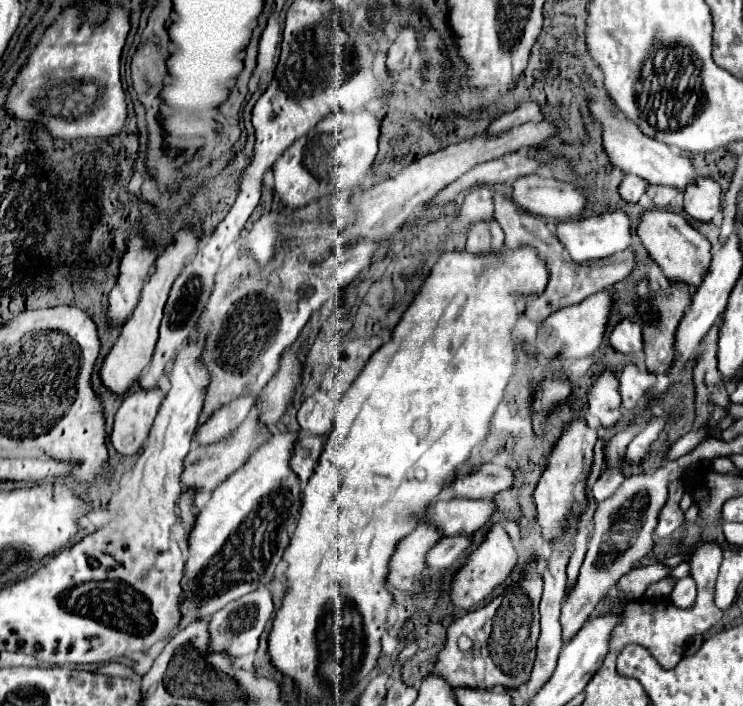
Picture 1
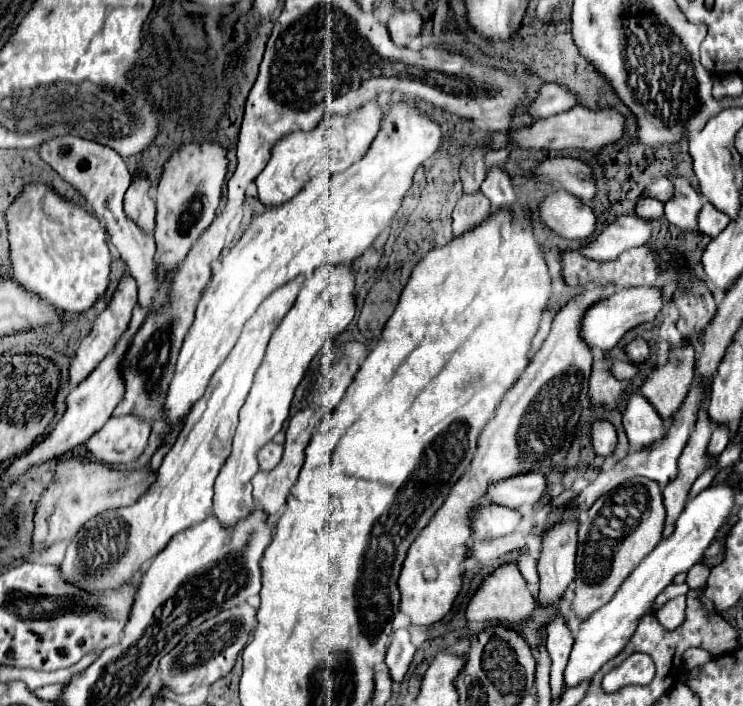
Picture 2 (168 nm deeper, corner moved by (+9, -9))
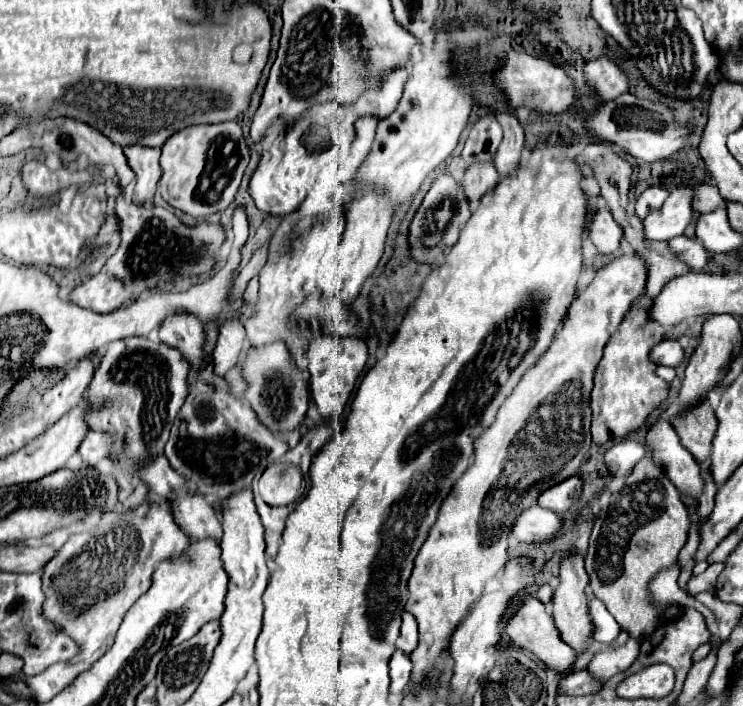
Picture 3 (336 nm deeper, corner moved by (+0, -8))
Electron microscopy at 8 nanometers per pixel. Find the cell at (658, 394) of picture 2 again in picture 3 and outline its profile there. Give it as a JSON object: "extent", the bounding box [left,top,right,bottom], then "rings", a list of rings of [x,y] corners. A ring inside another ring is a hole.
{"extent":[670,398,716,462],"rings":[[[708,398],[700,402],[700,406],[692,406],[688,414],[676,412],[670,418],[670,424],[678,432],[684,448],[690,450],[698,462],[704,462],[710,456],[710,444],[716,432],[716,416]]]}

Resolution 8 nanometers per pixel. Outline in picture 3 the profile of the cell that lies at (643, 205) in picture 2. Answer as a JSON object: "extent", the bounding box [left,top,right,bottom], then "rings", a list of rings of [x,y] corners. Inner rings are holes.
{"extent":[636,186,668,218],"rings":[[[656,186],[646,188],[640,194],[640,198],[636,200],[636,212],[638,212],[638,216],[644,218],[648,212],[660,208],[666,198],[668,198],[668,190],[662,190],[662,188],[656,188]]]}

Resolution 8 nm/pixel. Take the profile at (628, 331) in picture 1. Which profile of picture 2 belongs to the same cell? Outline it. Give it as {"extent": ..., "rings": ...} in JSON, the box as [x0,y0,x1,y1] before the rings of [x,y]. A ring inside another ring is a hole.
{"extent":[625,337,651,363],"rings":[[[639,337],[639,339],[635,339],[633,343],[627,345],[625,353],[627,353],[627,357],[629,357],[633,363],[645,363],[647,357],[649,357],[649,353],[651,353],[651,345],[649,345],[649,341],[645,341],[643,337]]]}

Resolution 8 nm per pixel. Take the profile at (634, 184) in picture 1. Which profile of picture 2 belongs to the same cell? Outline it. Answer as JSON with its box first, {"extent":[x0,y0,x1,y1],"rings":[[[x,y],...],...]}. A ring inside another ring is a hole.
{"extent":[645,177,675,203],"rings":[[[665,177],[653,181],[653,183],[647,187],[647,191],[645,191],[645,195],[651,195],[651,197],[663,201],[663,203],[667,203],[669,199],[673,199],[673,193],[675,193],[675,187],[673,187],[673,183],[671,183],[669,179],[665,179]]]}

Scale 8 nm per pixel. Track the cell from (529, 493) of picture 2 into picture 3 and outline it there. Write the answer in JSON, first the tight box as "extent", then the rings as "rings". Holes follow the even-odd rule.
{"extent":[536,476,582,514],"rings":[[[570,476],[570,478],[566,478],[566,482],[562,482],[562,484],[558,482],[556,486],[550,486],[548,490],[544,490],[544,494],[540,494],[536,504],[560,514],[560,512],[568,510],[572,506],[572,502],[578,498],[580,486],[582,486],[580,478]]]}

